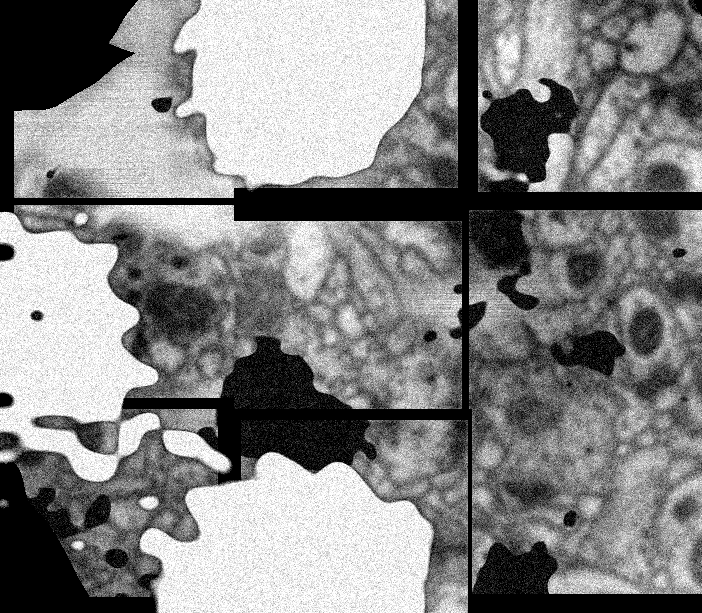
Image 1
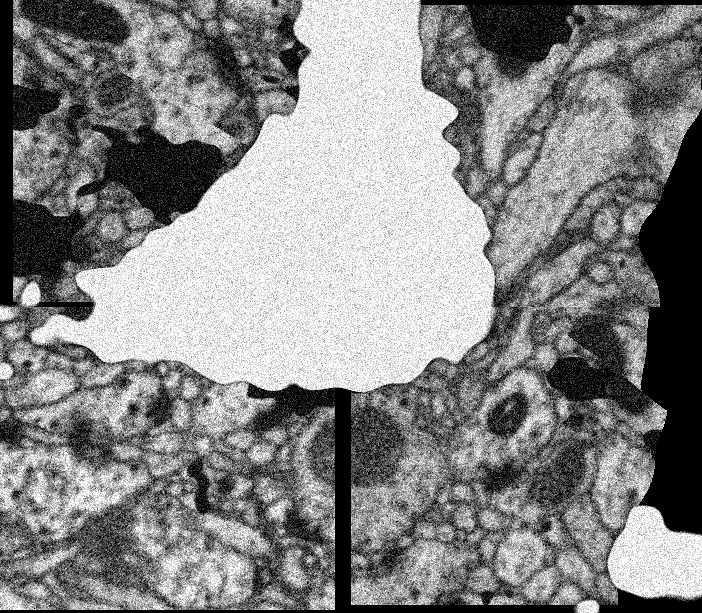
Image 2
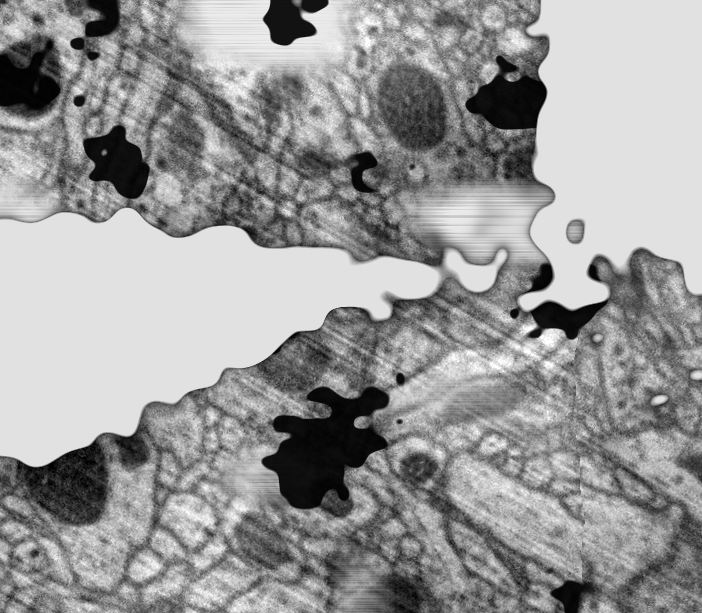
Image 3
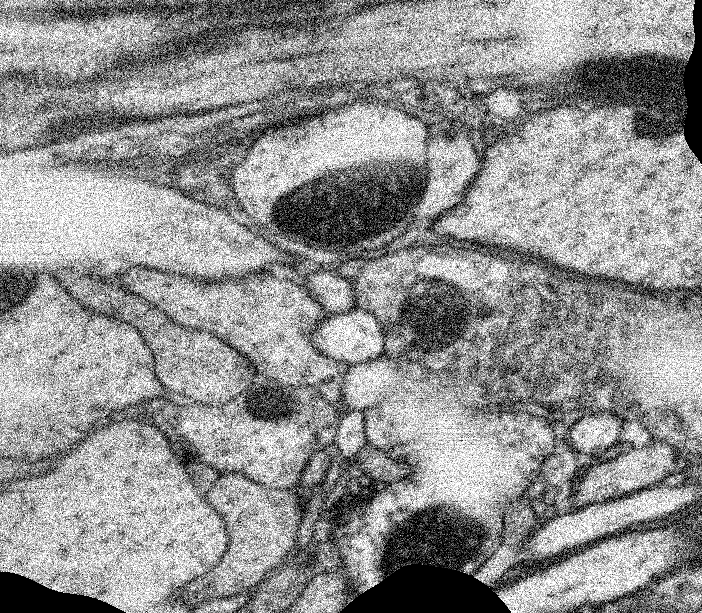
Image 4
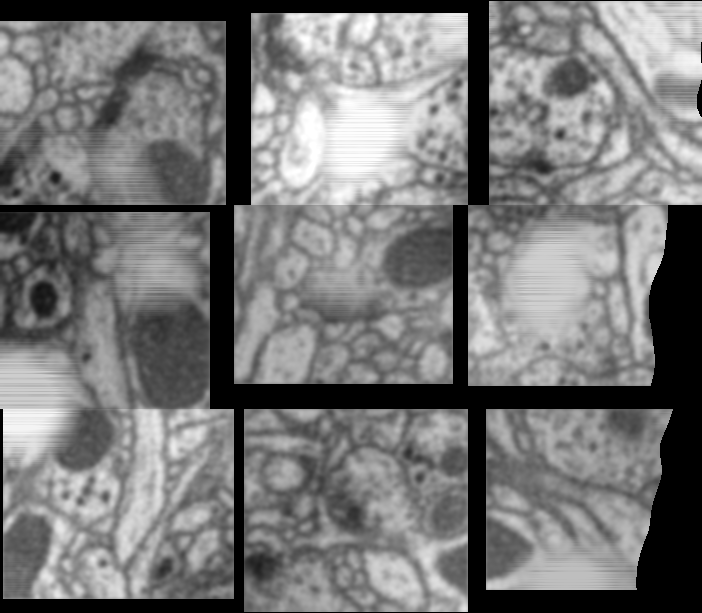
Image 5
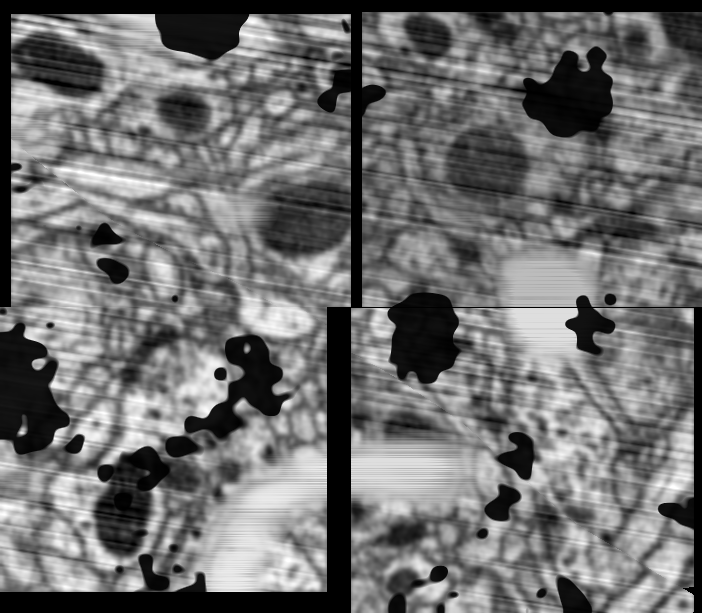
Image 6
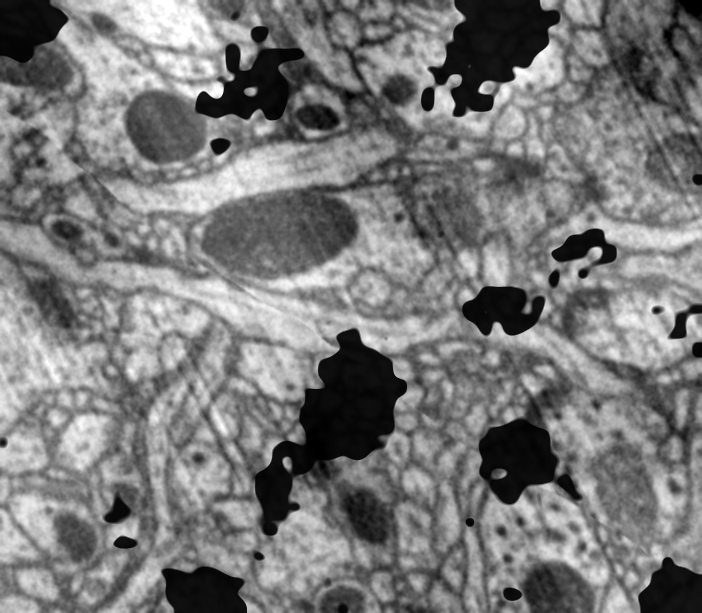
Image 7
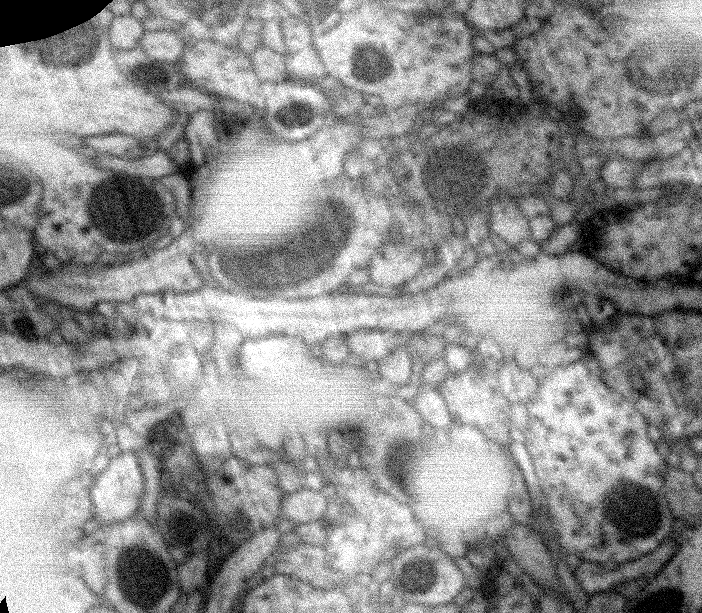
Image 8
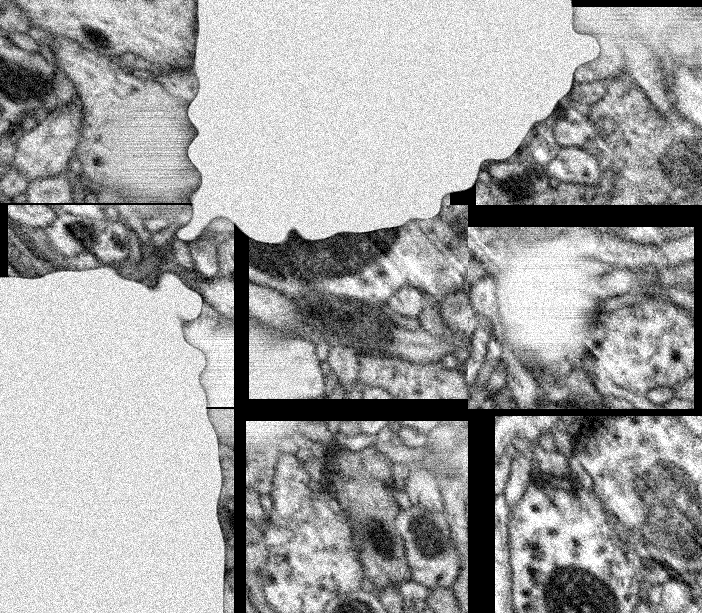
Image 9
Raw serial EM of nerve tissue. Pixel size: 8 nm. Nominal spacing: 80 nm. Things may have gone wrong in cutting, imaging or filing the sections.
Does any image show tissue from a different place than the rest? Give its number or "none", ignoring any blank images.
4

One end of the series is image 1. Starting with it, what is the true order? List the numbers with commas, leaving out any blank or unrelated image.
1, 3, 2, 6, 5, 8, 7, 9

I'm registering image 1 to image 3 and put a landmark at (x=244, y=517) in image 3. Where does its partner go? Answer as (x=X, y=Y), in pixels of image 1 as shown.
(x=699, y=401)

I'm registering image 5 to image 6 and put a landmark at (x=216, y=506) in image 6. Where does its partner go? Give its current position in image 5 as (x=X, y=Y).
(x=499, y=454)

